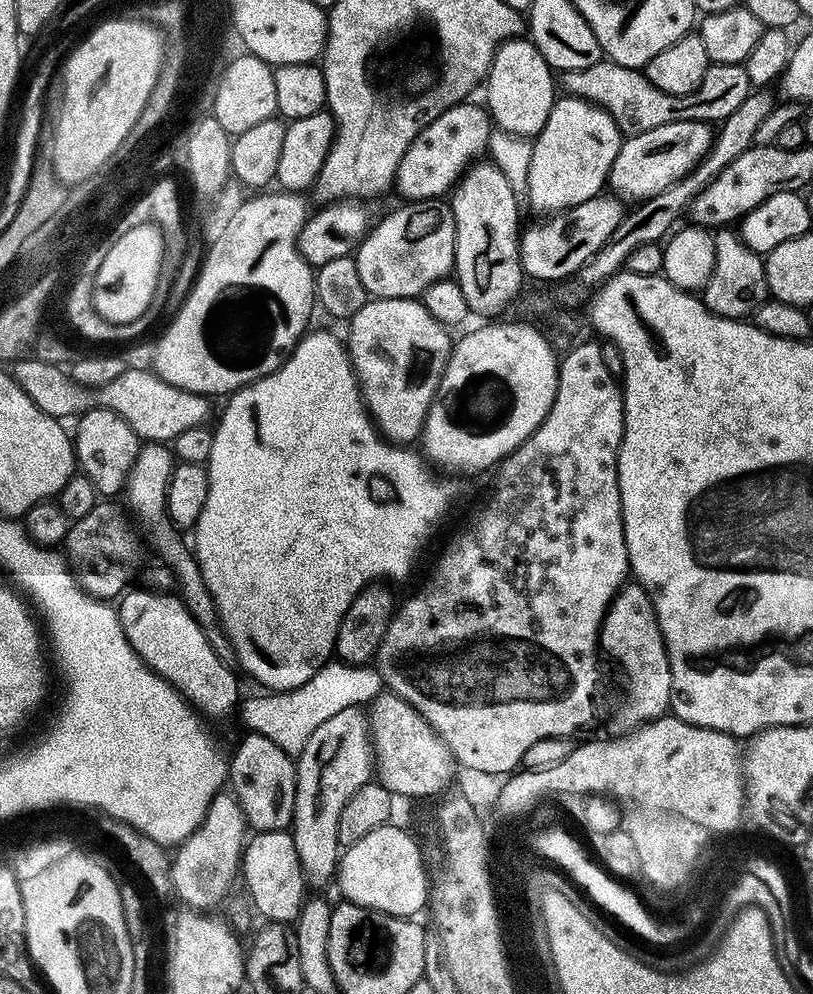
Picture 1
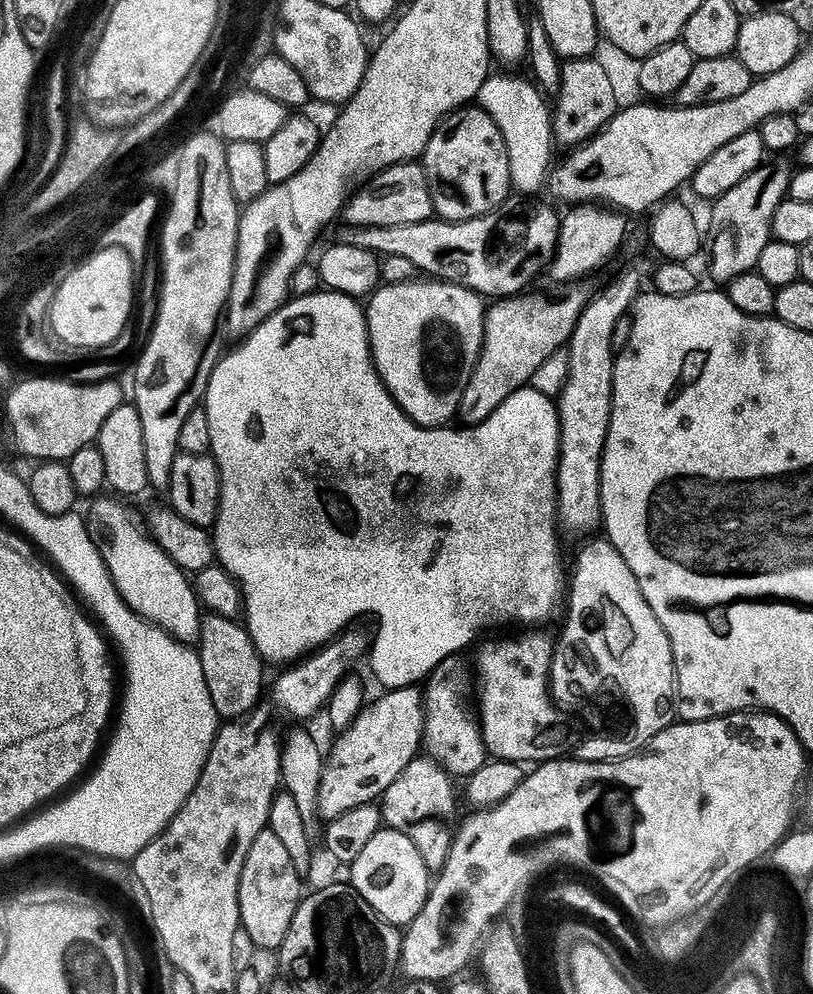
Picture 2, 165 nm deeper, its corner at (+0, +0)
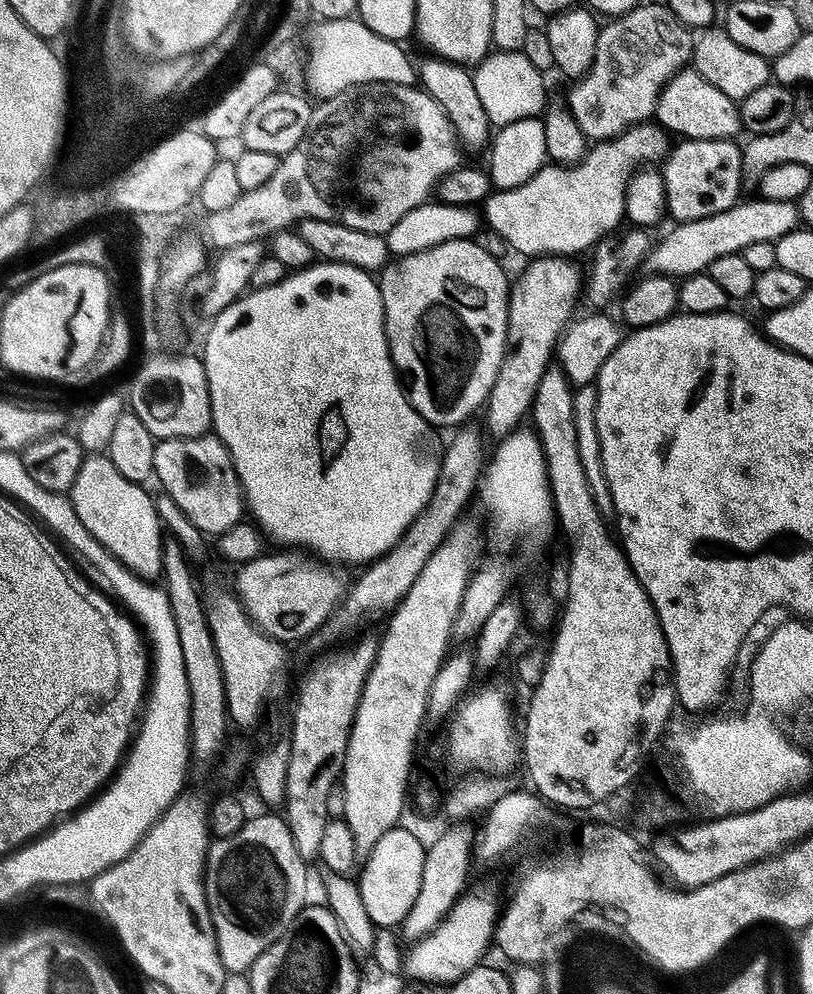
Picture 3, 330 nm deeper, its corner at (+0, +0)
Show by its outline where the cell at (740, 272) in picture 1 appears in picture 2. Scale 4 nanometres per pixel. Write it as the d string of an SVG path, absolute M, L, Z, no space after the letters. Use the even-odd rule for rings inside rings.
M780 156L775 160L777 162L761 163L754 171L751 171L746 178L742 178L741 182L735 183L730 190L712 201L712 208L708 216L708 232L706 228L706 236L710 238L710 274L721 284L726 284L734 279L738 274L751 272L755 269L758 262L758 255L762 252L764 246L771 240L772 218L774 210L787 197L788 186L790 185L790 177L794 172L793 166L784 159L787 157Z

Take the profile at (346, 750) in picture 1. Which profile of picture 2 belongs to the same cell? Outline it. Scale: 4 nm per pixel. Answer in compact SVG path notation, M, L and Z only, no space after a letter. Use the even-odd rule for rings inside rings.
M419 687L389 688L379 693L381 696L371 704L365 703L361 711L353 718L348 728L337 735L332 749L327 749L324 756L324 769L318 782L318 806L316 815L327 822L338 818L338 814L346 814L346 810L354 810L354 806L371 804L379 801L384 791L406 770L411 760L417 759L424 739L424 693Z

